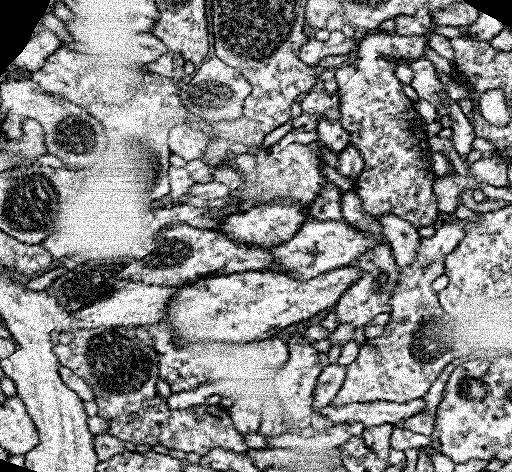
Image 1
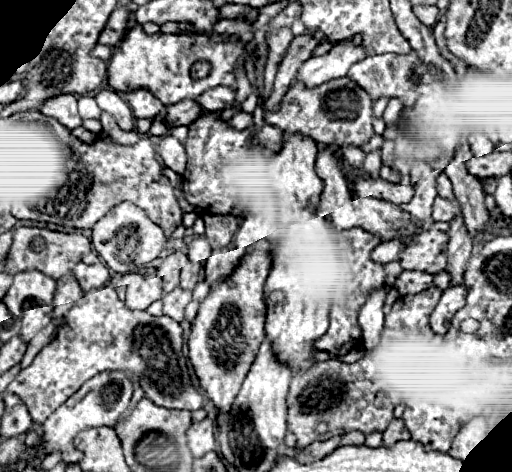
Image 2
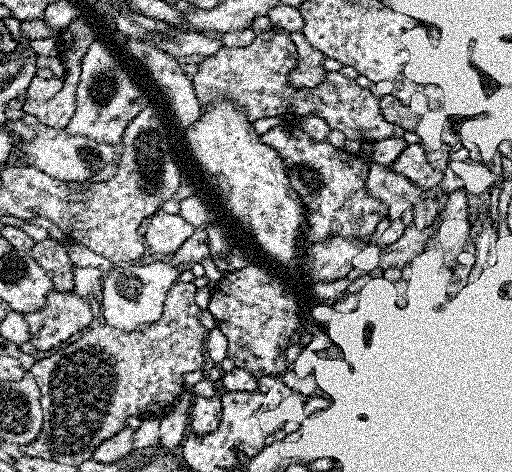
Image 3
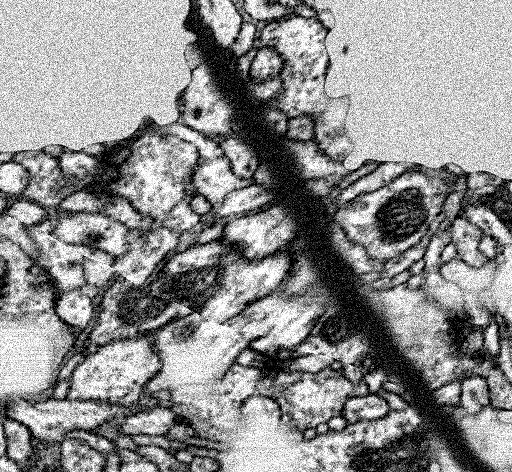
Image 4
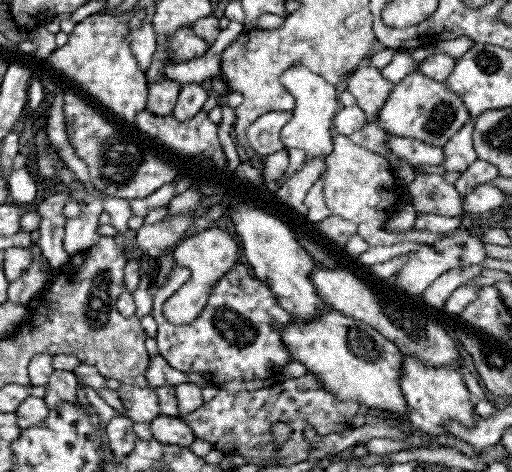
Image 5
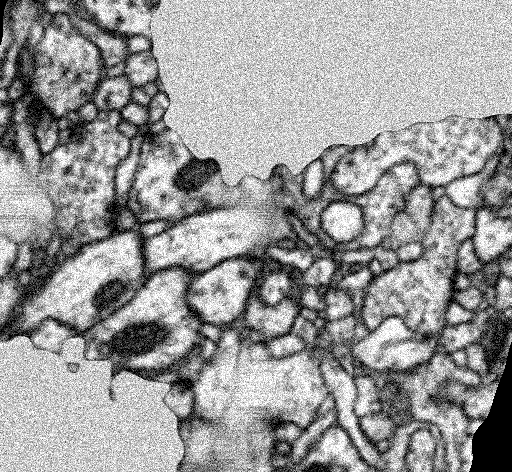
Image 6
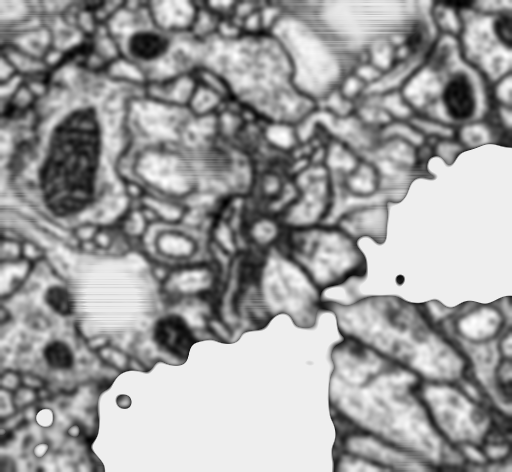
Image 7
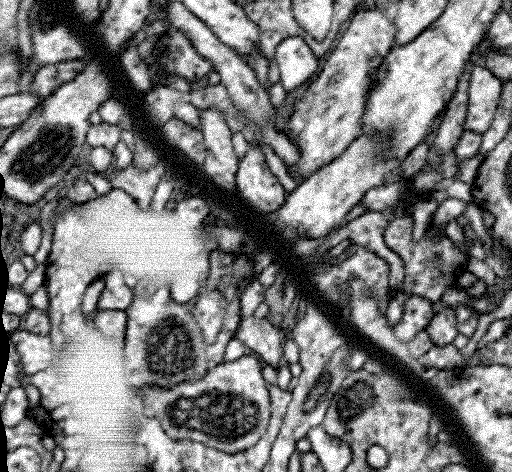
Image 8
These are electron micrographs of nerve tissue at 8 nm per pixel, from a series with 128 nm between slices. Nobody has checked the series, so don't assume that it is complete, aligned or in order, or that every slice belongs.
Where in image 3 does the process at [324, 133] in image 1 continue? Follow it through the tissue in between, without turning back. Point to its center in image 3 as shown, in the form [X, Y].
[240, 378]

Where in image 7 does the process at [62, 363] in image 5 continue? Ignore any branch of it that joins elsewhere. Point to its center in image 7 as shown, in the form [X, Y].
[10, 381]

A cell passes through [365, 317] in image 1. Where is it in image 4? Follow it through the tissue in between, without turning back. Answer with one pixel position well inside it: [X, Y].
[392, 217]

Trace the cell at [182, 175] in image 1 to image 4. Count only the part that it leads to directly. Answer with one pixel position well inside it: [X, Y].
[239, 201]

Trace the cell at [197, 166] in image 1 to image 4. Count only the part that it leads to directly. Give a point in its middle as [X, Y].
[243, 158]

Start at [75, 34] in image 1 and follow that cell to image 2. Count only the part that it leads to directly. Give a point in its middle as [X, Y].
[12, 354]

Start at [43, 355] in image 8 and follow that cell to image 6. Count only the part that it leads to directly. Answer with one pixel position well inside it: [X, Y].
[493, 235]

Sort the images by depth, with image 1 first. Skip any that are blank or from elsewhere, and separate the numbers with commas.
1, 2, 3, 4, 5, 6, 7, 8

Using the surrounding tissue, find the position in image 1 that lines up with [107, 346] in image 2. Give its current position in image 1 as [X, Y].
[130, 126]

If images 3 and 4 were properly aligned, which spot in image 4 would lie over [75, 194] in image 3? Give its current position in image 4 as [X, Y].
[93, 194]

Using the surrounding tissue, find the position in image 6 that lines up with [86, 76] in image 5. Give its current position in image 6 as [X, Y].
[458, 138]

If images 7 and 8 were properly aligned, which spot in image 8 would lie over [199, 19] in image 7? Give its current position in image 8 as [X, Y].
[40, 319]

